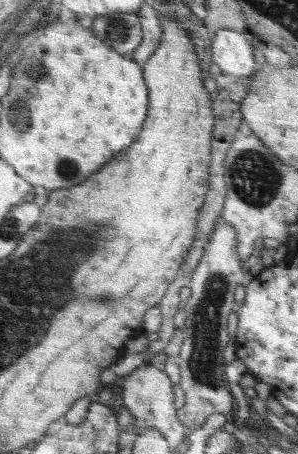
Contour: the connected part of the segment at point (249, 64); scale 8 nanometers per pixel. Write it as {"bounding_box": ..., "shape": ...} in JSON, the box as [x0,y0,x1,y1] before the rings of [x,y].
{"bounding_box":[211,29,259,77],"shape":[[[223,29],[212,35],[211,61],[216,63],[224,73],[242,77],[252,75],[259,69],[253,54],[253,46],[232,29]]]}

